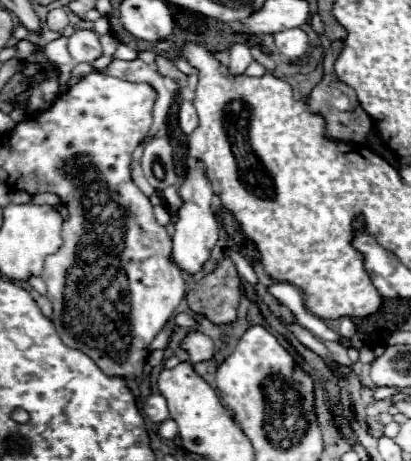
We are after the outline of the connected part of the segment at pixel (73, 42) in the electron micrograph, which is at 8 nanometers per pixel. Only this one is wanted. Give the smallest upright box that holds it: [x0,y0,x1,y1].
[68,29,100,63]

